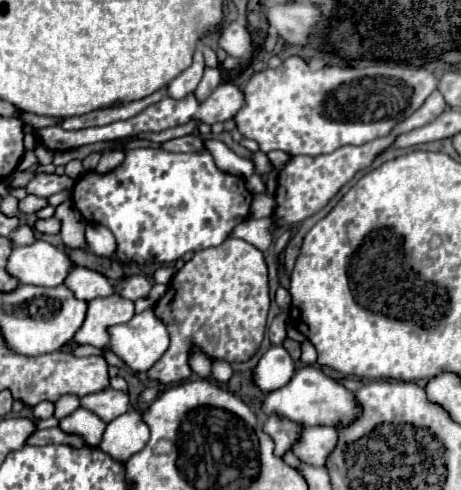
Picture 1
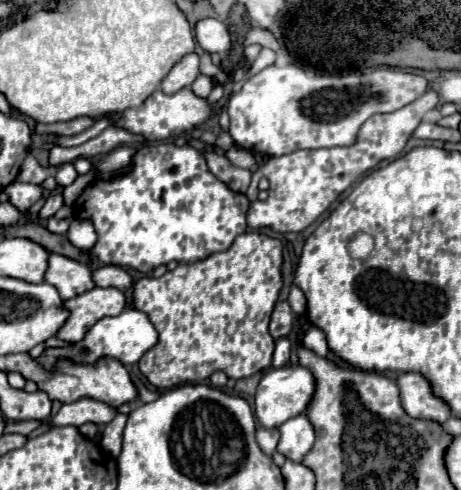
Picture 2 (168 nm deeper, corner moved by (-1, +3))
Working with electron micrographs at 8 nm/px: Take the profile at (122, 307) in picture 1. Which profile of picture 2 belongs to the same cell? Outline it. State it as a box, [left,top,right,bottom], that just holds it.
[58,287,126,343]

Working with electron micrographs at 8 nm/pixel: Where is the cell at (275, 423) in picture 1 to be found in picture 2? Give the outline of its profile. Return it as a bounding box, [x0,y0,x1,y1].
[256,429,278,455]

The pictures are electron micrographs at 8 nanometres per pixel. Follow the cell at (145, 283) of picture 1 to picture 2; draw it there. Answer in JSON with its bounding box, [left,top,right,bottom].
[92,265,132,291]

